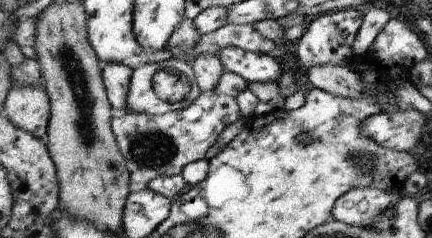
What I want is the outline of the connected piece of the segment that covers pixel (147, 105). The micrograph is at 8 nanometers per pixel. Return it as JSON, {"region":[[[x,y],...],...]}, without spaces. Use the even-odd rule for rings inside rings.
{"region":[[[171,58],[165,62],[147,63],[134,70],[134,81],[131,85],[129,106],[135,113],[164,115],[173,111],[186,109],[201,96],[200,88],[195,80],[194,70],[189,63]],[[163,68],[176,68],[187,76],[191,90],[188,96],[178,103],[161,100],[155,92],[155,74]]]}

